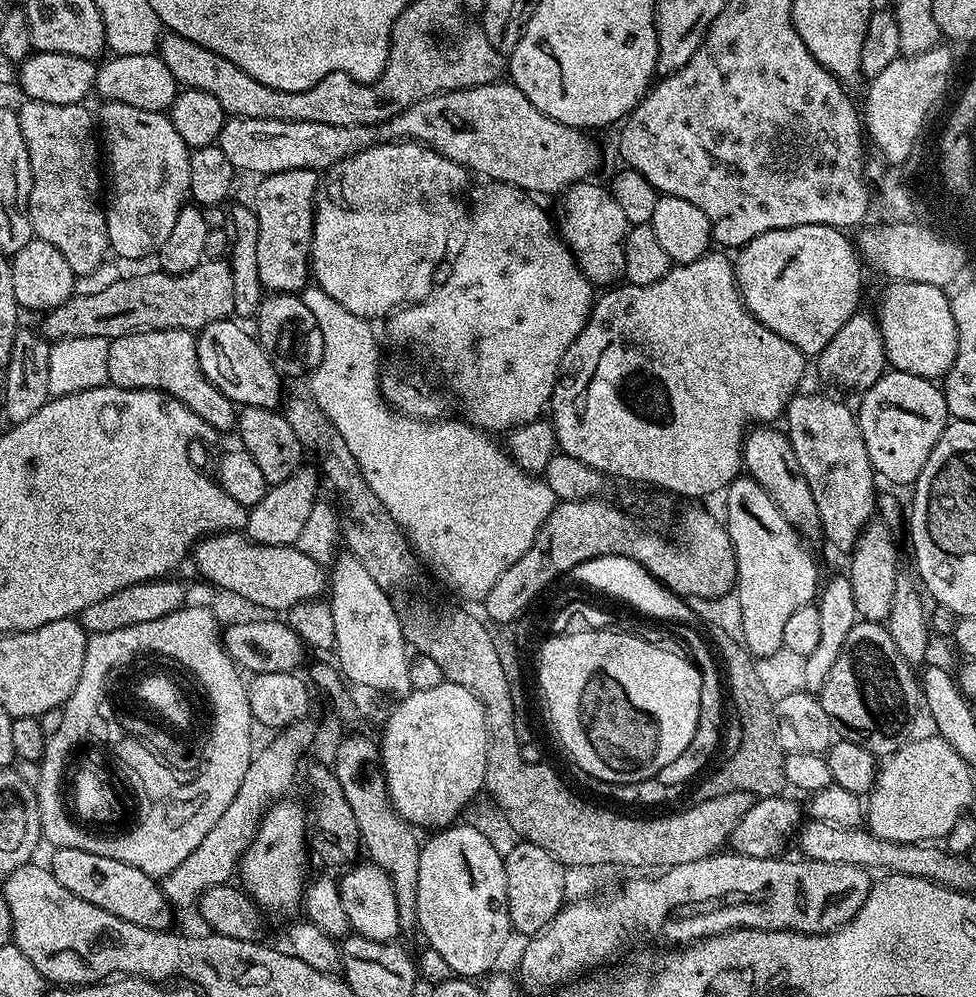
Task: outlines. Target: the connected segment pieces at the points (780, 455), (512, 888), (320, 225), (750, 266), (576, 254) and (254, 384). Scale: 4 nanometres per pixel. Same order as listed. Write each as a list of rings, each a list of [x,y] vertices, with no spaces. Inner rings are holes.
[[[756,426],[744,438],[744,463],[747,475],[758,481],[762,490],[766,490],[788,522],[796,527],[797,532],[805,538],[811,538],[820,532],[818,506],[814,506],[814,494],[810,494],[810,482],[798,466],[794,455],[794,446],[790,446],[787,435],[776,426]]]
[[[516,842],[509,852],[503,853],[506,870],[506,898],[508,913],[513,933],[521,932],[524,938],[537,936],[566,903],[564,887],[568,880],[564,877],[565,865],[560,864],[542,846],[534,846],[527,842]]]
[[[393,139],[391,143],[375,144],[370,149],[362,150],[361,153],[338,161],[336,165],[323,173],[322,183],[316,194],[316,207],[312,214],[310,276],[314,284],[326,294],[330,294],[330,297],[334,298],[339,305],[346,306],[346,310],[371,322],[378,321],[379,316],[381,318],[391,316],[397,308],[405,304],[417,304],[420,300],[427,298],[437,279],[436,267],[439,266],[440,259],[448,248],[448,235],[451,234],[452,223],[460,212],[460,195],[468,188],[468,178],[470,178],[470,172],[467,168],[444,157],[435,149],[429,148],[427,144],[416,143],[414,140]]]
[[[807,224],[758,234],[734,256],[736,284],[745,306],[774,334],[805,354],[823,350],[861,307],[862,257],[834,226]]]
[[[594,180],[580,181],[567,188],[561,199],[558,230],[584,276],[596,286],[619,283],[625,274],[625,239],[630,225],[611,189],[594,183]]]
[[[229,318],[210,322],[210,326],[200,329],[196,336],[198,366],[202,366],[202,374],[206,374],[206,378],[218,386],[218,390],[222,390],[222,394],[226,394],[226,398],[230,398],[233,404],[246,408],[279,409],[282,395],[280,376],[275,368],[277,365],[255,335],[243,327],[247,328],[243,323]]]

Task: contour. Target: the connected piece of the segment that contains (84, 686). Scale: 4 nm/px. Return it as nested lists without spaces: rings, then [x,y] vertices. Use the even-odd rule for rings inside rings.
[[[185,606],[174,614],[166,614],[166,618],[158,618],[158,622],[142,622],[142,626],[130,626],[110,634],[89,635],[86,662],[82,662],[82,678],[78,678],[74,694],[70,694],[64,703],[58,730],[47,736],[44,753],[38,761],[40,773],[36,780],[34,776],[40,811],[40,835],[47,843],[48,840],[52,843],[53,849],[73,847],[89,851],[90,854],[129,863],[150,876],[162,878],[174,870],[178,862],[194,854],[198,842],[210,834],[210,829],[222,818],[226,806],[234,802],[234,794],[238,794],[238,786],[242,786],[242,777],[254,755],[254,721],[245,677],[238,665],[229,658],[222,643],[221,629],[216,629],[216,616],[210,609],[208,606]],[[147,648],[179,656],[180,660],[184,660],[180,668],[192,671],[196,684],[204,680],[207,689],[203,695],[212,703],[212,733],[208,736],[208,745],[202,748],[202,767],[197,769],[189,779],[193,780],[188,783],[180,782],[179,775],[136,736],[125,735],[123,739],[118,739],[112,746],[113,755],[121,760],[133,776],[140,799],[137,801],[136,823],[123,834],[116,834],[120,836],[108,836],[103,840],[100,836],[91,836],[88,833],[91,831],[85,830],[73,819],[66,807],[65,797],[64,800],[60,797],[60,788],[62,792],[66,765],[78,746],[85,743],[84,735],[92,729],[102,738],[108,730],[106,721],[96,719],[96,711],[102,706],[99,688],[111,677],[108,675],[112,667],[127,656],[135,657],[135,650]]]

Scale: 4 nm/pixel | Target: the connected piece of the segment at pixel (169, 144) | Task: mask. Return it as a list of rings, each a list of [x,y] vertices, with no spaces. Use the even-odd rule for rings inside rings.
[[[117,100],[105,101],[99,106],[101,108],[96,112],[98,130],[106,168],[110,170],[110,192],[107,191],[104,200],[109,247],[122,258],[138,260],[160,250],[174,226],[178,210],[189,197],[190,149],[165,113],[139,110]]]

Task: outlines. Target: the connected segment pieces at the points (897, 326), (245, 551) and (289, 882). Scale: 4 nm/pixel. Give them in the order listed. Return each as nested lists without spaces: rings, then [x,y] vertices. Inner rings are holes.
[[[893,281],[882,298],[880,333],[887,363],[897,372],[935,381],[946,376],[957,357],[958,330],[951,297],[932,283]]]
[[[243,531],[217,532],[211,536],[205,536],[195,541],[196,568],[201,572],[207,583],[220,588],[224,592],[233,592],[260,608],[269,608],[269,613],[284,614],[295,604],[301,604],[307,600],[315,600],[323,597],[326,592],[326,568],[308,555],[302,554],[293,545],[262,545],[248,538]]]
[[[290,799],[277,800],[260,819],[256,836],[244,851],[238,869],[238,880],[244,891],[269,917],[295,917],[304,903],[304,889],[310,876],[310,820],[306,808],[304,812],[298,801]]]

